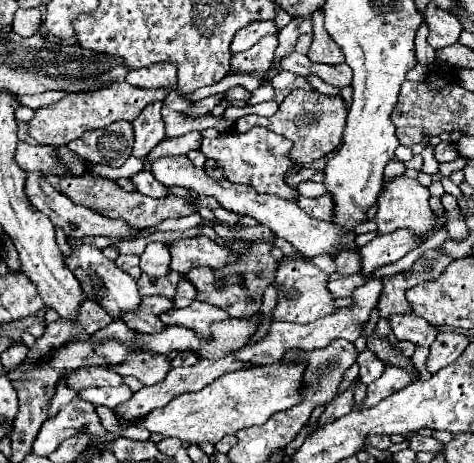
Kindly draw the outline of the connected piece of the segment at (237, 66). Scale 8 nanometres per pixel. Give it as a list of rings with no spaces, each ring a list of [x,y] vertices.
[[[276,35],[262,37],[254,47],[244,53],[232,53],[230,59],[230,75],[254,75],[264,73],[272,67],[274,49],[278,45]]]

